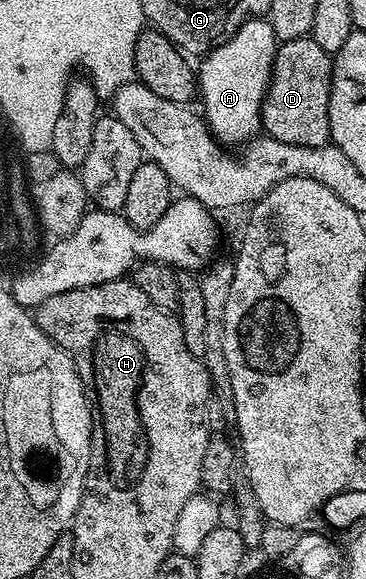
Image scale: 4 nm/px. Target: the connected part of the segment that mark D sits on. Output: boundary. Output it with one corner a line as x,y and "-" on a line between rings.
310,37
285,40
275,49
271,83
263,98
261,127
272,139
290,145
325,146
331,143
329,101
333,59

